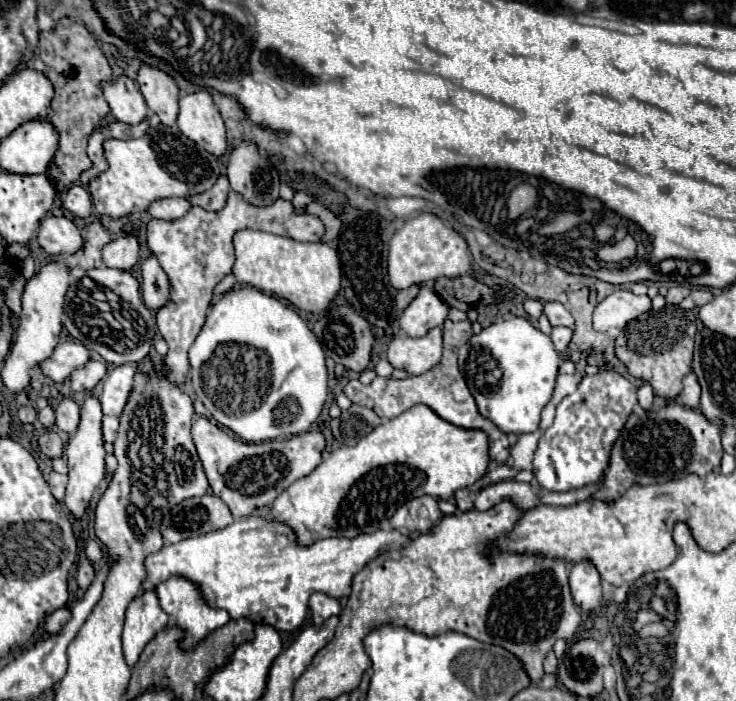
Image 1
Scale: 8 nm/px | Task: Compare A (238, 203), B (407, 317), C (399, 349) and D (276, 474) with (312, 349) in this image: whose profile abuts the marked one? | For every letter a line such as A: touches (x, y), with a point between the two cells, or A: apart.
A: touches (195, 339)
B: apart
C: apart
D: touches (252, 441)

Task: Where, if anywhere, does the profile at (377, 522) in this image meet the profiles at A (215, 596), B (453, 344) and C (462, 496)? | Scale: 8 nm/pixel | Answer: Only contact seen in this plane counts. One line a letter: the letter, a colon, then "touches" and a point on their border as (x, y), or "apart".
A: touches (323, 538)
B: touches (445, 421)
C: touches (460, 489)

